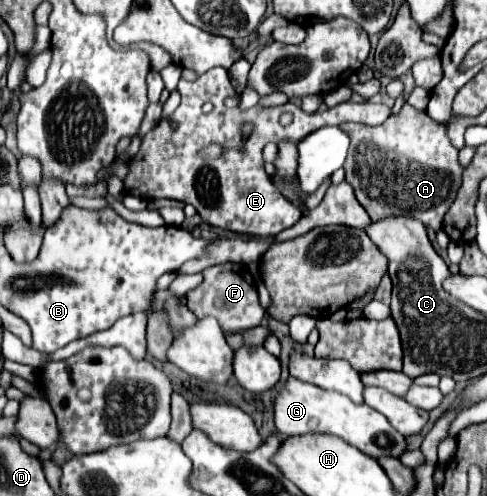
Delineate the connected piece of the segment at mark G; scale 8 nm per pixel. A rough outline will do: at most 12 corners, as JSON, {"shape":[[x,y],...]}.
{"shape":[[289,377],[277,431],[327,433],[373,459],[407,441],[385,415]]}

